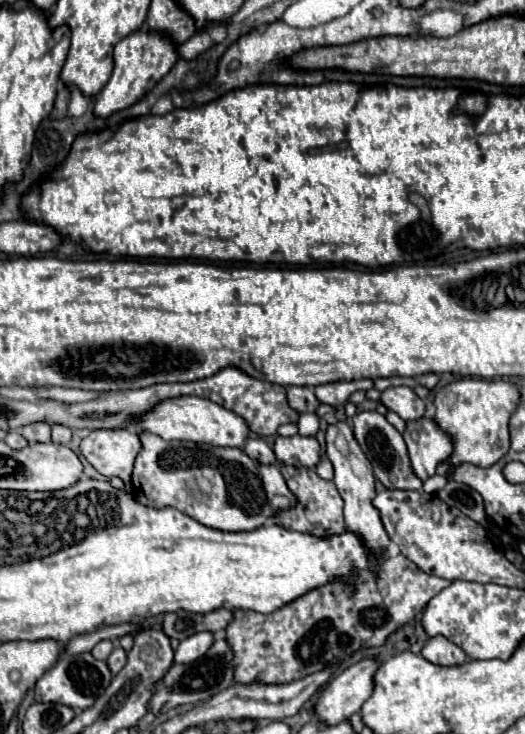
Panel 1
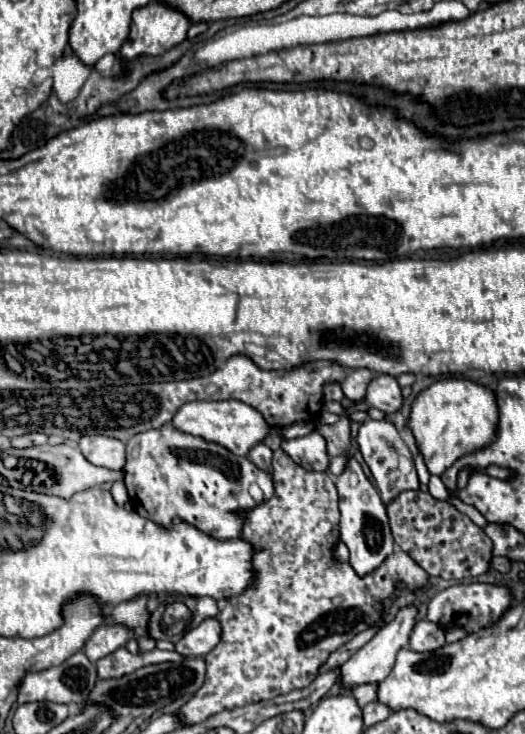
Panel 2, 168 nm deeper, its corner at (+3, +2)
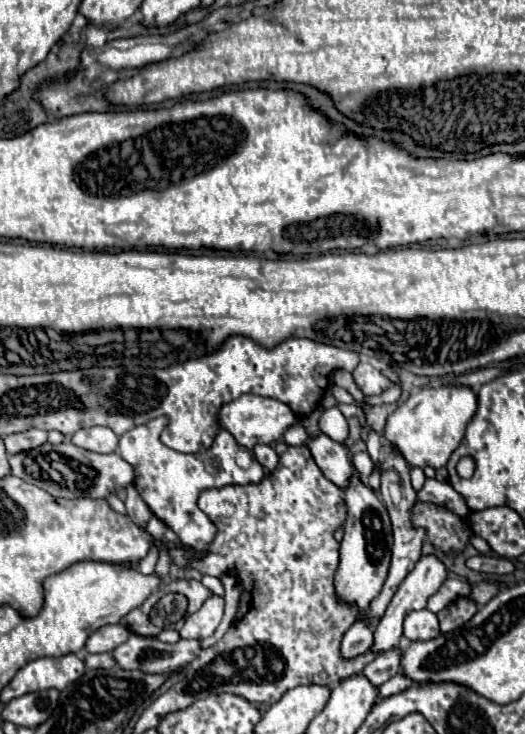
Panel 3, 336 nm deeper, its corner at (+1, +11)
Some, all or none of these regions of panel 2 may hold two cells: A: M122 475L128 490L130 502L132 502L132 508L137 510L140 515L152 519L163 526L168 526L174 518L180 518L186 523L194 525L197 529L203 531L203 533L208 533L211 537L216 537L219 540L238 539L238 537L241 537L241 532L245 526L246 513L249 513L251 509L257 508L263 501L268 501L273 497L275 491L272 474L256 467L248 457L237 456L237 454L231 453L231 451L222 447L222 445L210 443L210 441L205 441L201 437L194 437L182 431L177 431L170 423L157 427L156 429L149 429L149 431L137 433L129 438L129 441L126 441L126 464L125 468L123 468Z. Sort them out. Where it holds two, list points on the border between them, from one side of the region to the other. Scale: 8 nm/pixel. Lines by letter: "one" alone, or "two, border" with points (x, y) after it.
A: one

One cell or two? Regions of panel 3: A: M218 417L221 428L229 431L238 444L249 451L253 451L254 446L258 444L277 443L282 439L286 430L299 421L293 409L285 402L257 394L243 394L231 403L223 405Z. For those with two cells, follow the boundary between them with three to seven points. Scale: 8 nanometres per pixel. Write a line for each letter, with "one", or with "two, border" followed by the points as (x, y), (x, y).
A: one

